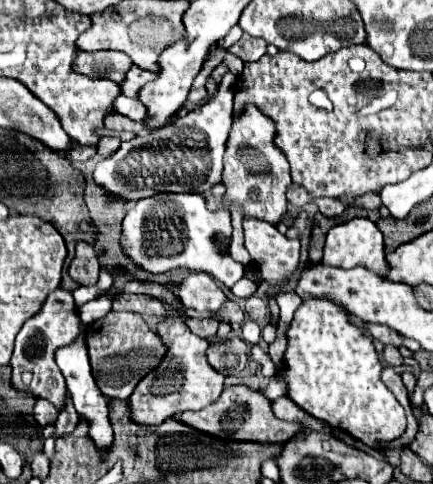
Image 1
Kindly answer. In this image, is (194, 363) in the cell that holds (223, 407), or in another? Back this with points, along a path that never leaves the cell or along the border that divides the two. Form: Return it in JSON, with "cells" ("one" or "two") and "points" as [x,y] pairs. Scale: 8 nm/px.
{"cells":"two","points":[[179,417],[185,411],[198,411],[214,403],[223,392],[226,384]]}

